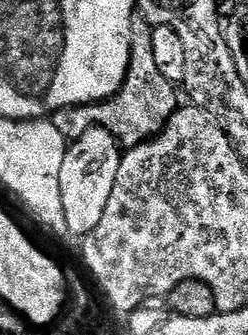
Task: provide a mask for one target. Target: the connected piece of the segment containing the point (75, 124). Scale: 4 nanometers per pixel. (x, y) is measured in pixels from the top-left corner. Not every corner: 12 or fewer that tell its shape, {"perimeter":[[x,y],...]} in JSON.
{"perimeter":[[132,20],[124,84],[102,102],[52,115],[67,143],[106,130],[129,148],[180,108],[150,23]]}

